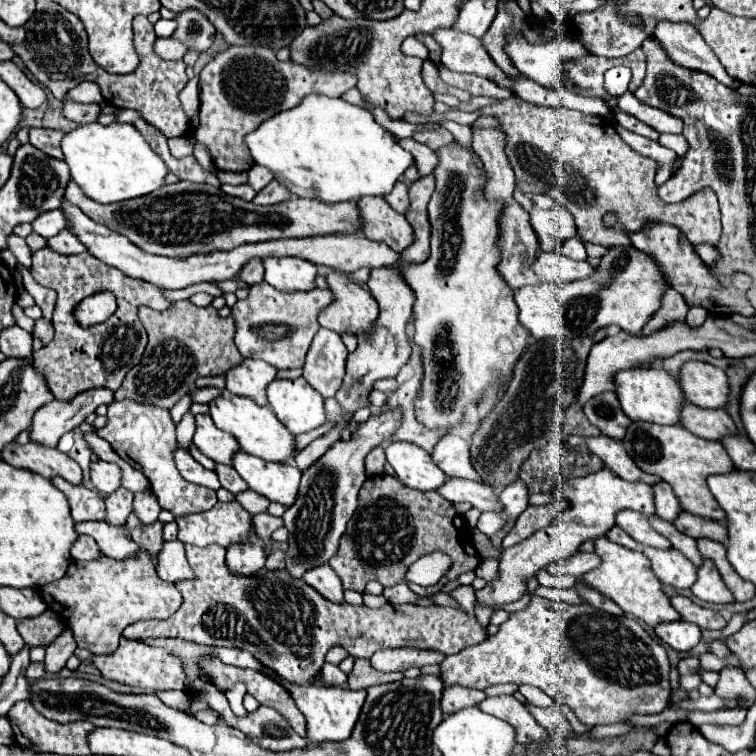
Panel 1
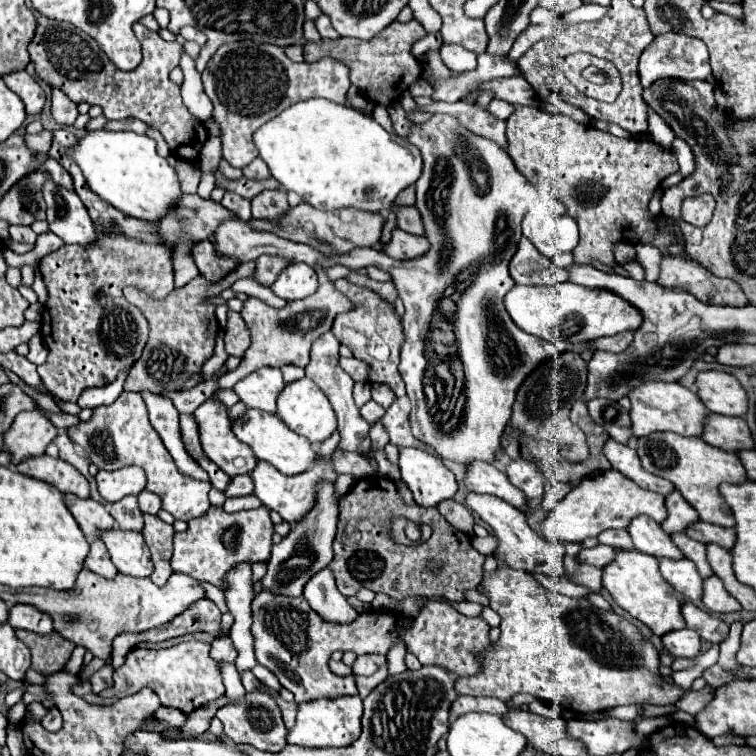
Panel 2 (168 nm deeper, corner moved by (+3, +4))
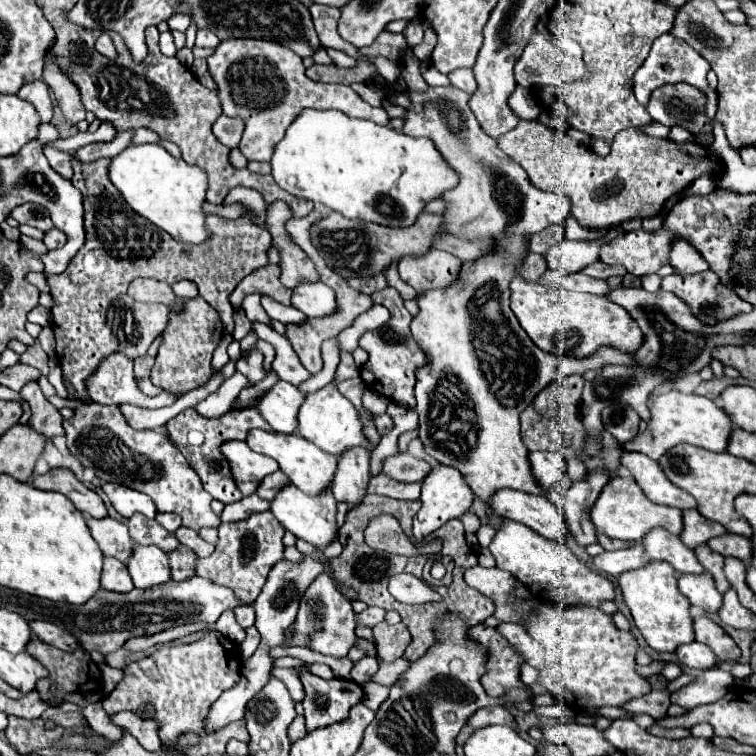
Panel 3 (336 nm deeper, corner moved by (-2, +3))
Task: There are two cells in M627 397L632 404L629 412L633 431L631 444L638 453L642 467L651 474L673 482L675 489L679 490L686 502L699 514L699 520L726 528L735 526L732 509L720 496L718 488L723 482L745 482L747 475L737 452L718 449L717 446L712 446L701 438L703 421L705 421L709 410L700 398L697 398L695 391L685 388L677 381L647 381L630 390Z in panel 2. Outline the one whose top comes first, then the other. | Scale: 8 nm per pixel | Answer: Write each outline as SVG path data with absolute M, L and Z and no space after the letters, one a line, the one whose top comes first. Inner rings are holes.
M647 381L630 390L627 397L632 404L629 415L633 438L645 437L657 431L670 431L680 436L699 436L703 432L707 410L693 389L685 388L677 381Z
M657 431L645 437L635 437L632 438L631 444L638 453L642 467L647 472L651 472L651 474L673 482L675 489L679 490L686 502L699 514L699 520L726 528L735 526L732 509L726 504L722 496L720 496L718 488L723 482L739 483L746 481L747 475L737 452L718 449L717 446L712 446L704 442L704 439L699 436L680 436L670 431Z

